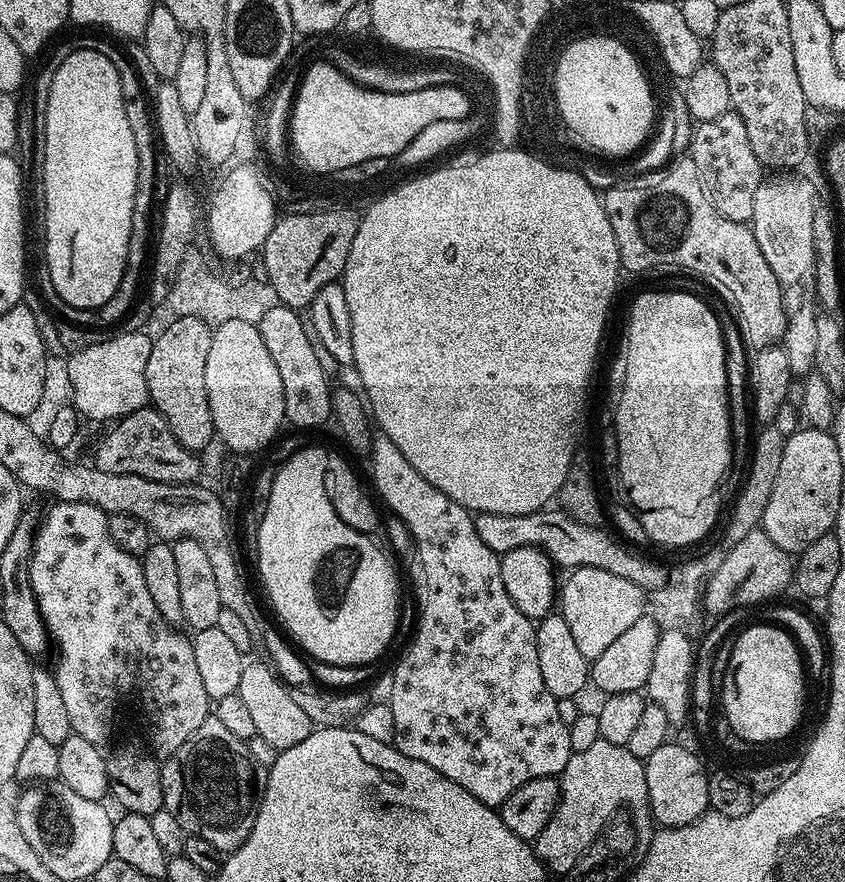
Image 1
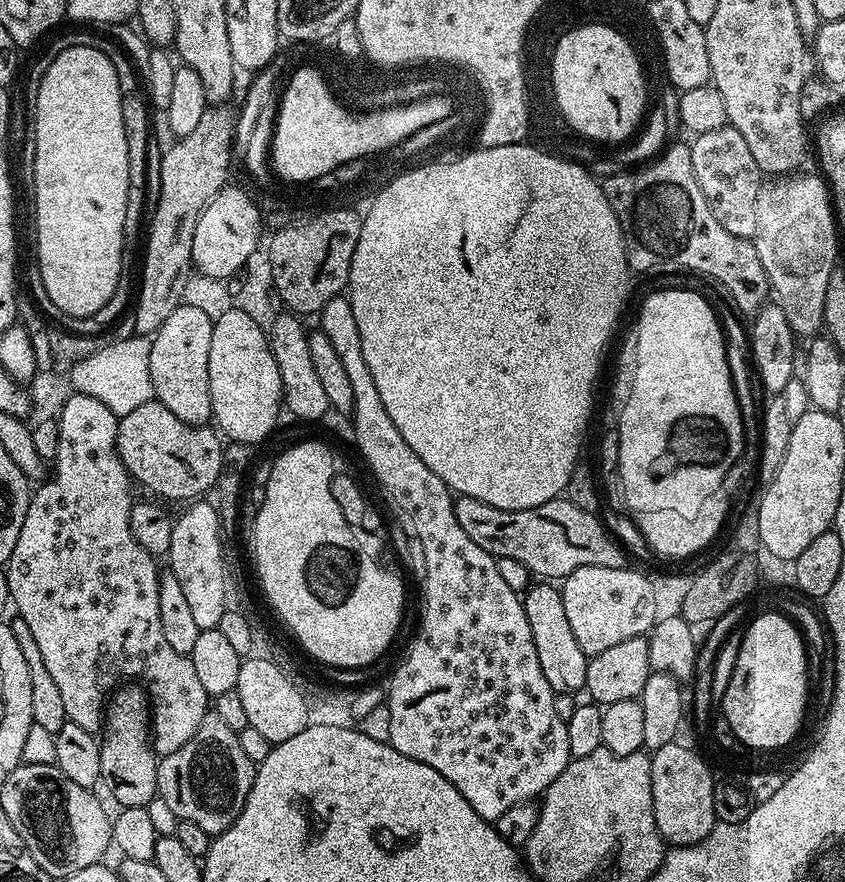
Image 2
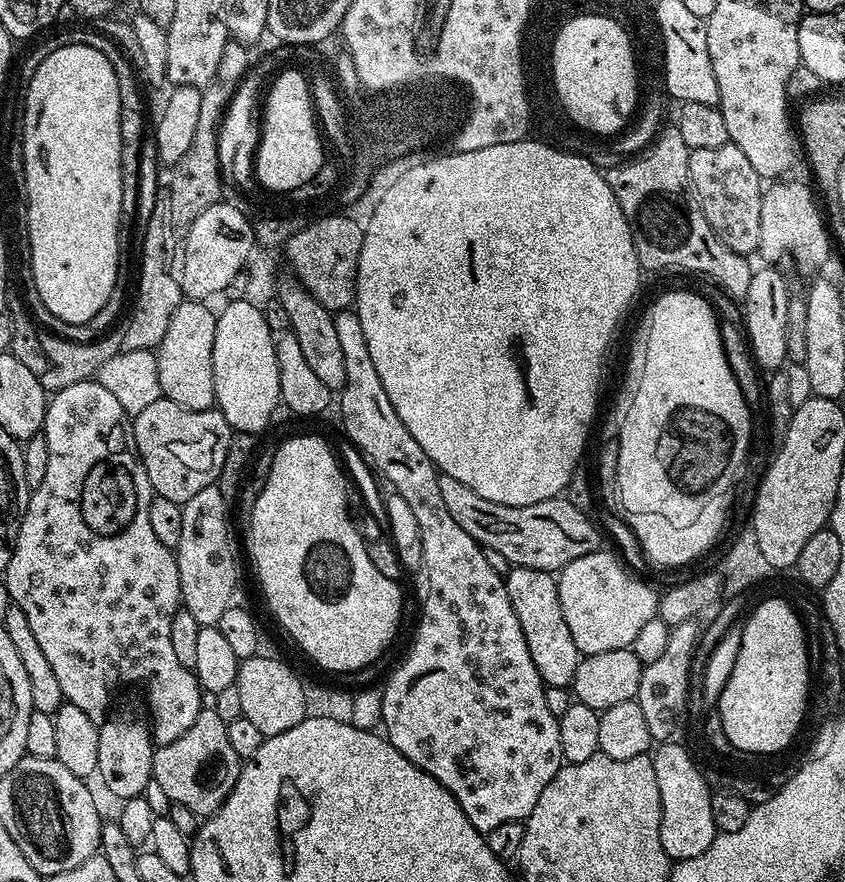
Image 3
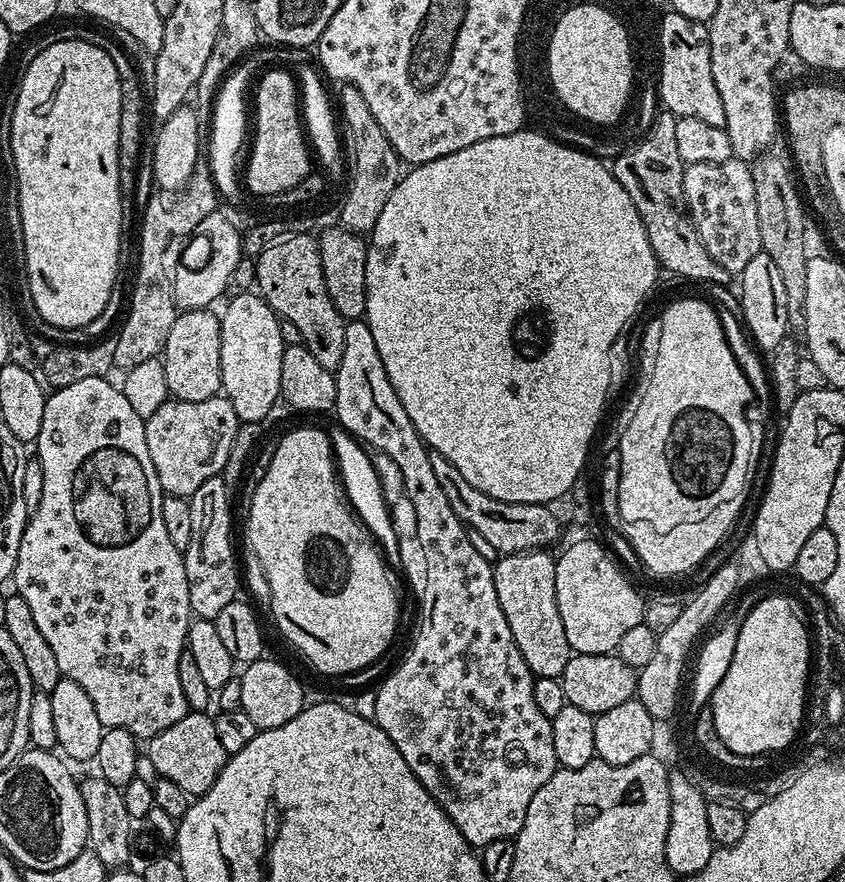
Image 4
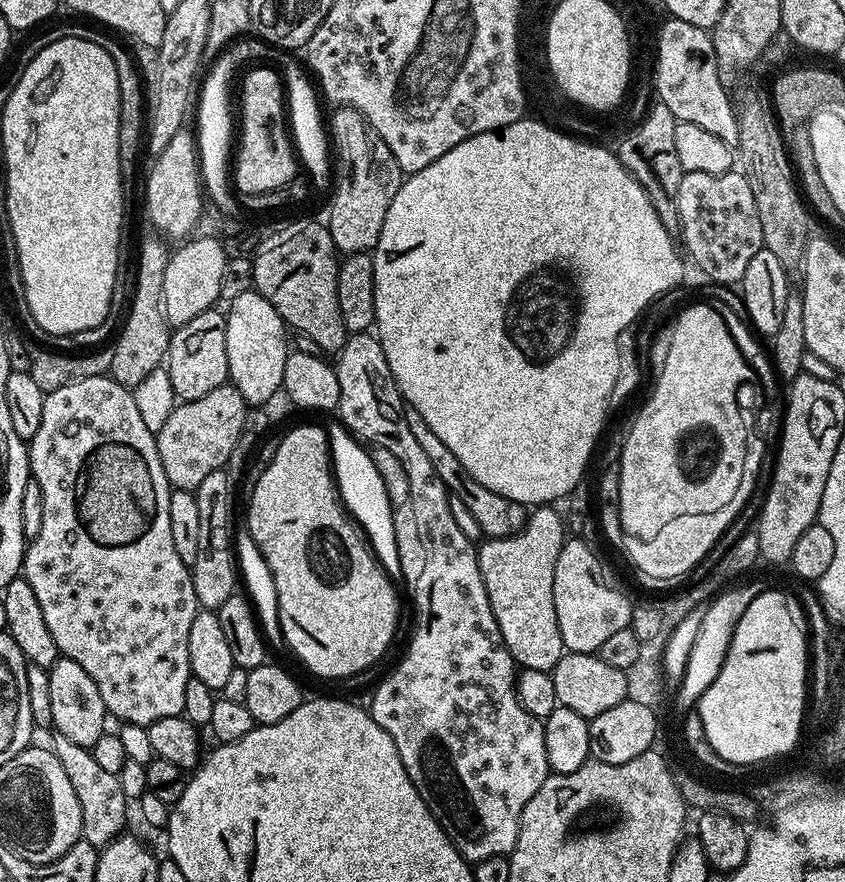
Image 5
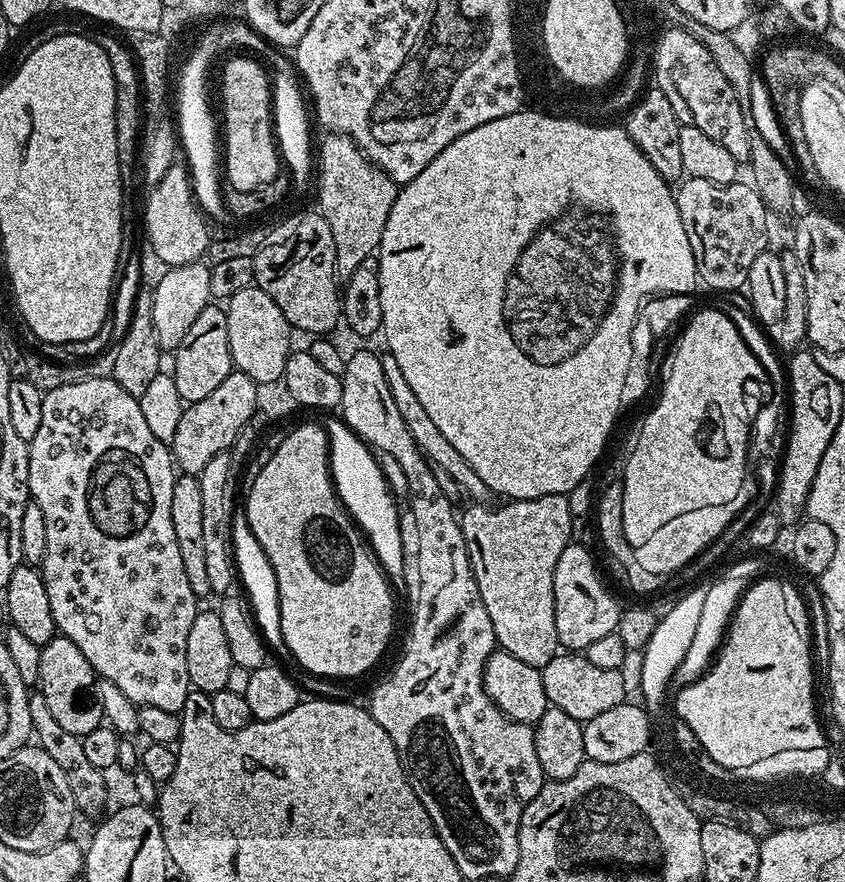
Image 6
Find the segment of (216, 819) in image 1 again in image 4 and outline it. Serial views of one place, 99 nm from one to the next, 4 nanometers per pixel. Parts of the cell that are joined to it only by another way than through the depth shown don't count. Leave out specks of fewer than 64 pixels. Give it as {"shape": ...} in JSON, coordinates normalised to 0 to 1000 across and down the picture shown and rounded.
{"shape":[[[224,805],[212,819],[206,819],[206,823],[192,828],[192,832],[182,832],[182,837],[174,840],[173,855],[178,864],[182,864],[186,881],[206,887],[220,896],[224,905],[249,896],[271,859],[267,850],[263,850],[263,841],[253,828],[251,812],[241,805]]]}

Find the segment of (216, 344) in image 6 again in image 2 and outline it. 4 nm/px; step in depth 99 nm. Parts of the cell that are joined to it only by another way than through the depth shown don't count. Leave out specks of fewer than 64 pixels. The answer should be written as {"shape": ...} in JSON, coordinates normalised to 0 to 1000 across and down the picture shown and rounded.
{"shape":[[[213,344],[179,382],[178,433],[180,448],[218,481],[241,483],[251,476],[249,451],[249,379],[252,363],[243,353]]]}

